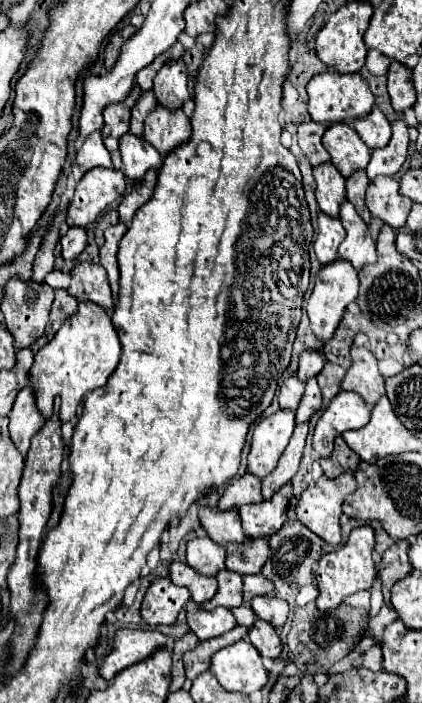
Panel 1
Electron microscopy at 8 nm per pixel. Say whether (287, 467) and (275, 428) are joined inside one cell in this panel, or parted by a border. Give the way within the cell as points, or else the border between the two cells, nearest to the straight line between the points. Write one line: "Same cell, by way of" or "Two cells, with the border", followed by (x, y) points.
Two cells, with the border (262, 478), (270, 475), (271, 471), (275, 470), (283, 451), (285, 451), (291, 440), (296, 424)

